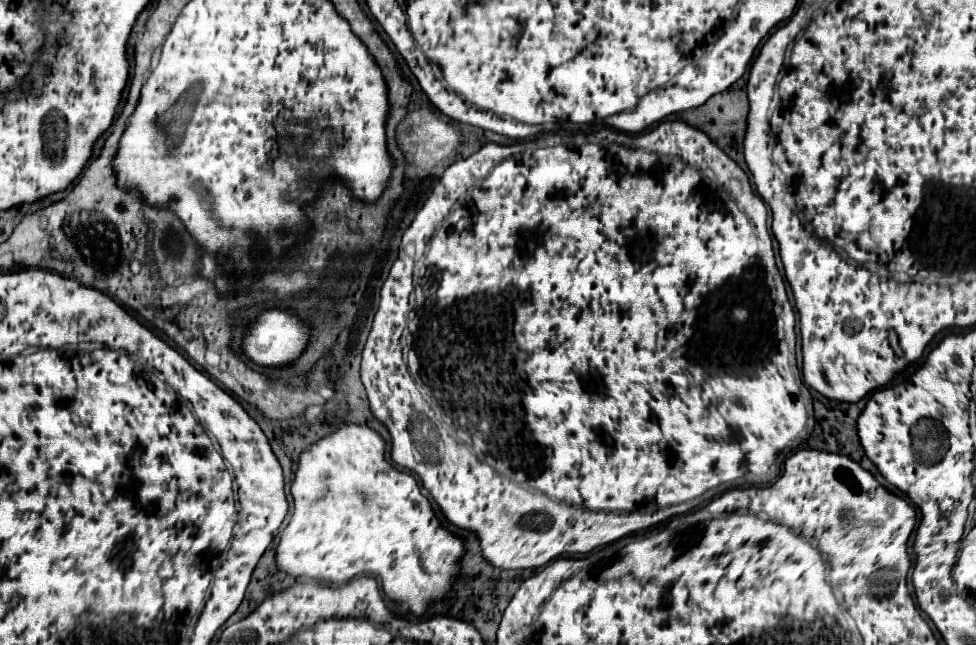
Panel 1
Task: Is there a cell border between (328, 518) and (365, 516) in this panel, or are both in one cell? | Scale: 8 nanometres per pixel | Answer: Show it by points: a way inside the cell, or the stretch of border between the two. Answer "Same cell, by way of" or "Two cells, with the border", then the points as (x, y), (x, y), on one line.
Same cell, by way of (332, 514)

